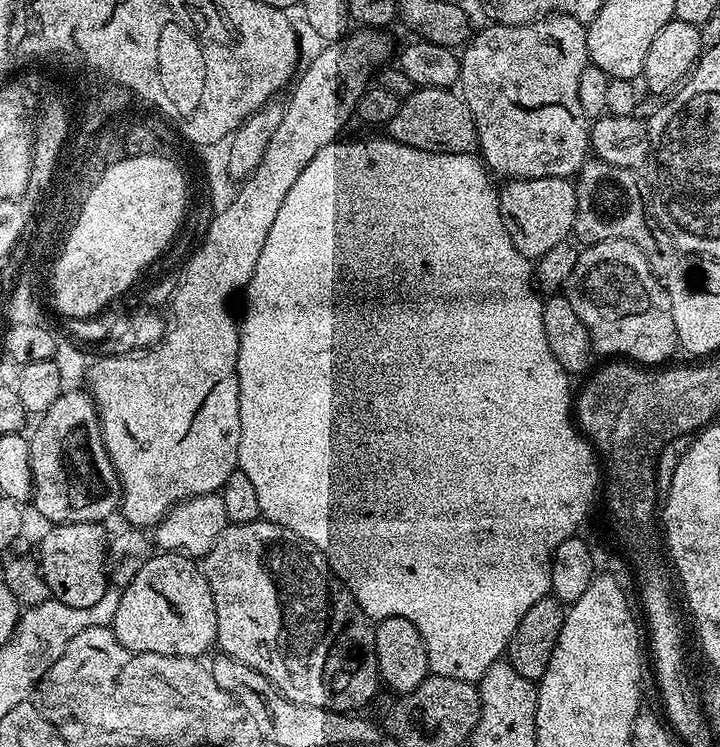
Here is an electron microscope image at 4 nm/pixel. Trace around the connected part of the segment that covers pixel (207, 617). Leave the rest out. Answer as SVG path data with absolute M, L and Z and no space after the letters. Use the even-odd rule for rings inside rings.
M178 552L152 555L146 566L138 570L138 578L123 585L118 614L114 614L110 627L126 650L203 657L203 652L216 644L214 598L203 567Z

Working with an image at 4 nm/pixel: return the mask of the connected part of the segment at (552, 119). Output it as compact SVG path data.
M552 14L547 17L549 20L537 18L531 24L501 24L493 22L489 28L484 28L480 33L473 35L467 41L460 62L460 79L458 81L458 91L463 96L464 101L470 106L470 114L476 123L480 146L479 155L485 165L497 177L515 178L517 180L529 180L530 178L550 178L551 176L562 176L565 178L575 177L583 166L585 160L590 156L590 117L582 110L582 102L578 102L578 81L582 79L582 70L586 70L589 64L588 59L588 29L583 24L579 24L572 16L563 14Z

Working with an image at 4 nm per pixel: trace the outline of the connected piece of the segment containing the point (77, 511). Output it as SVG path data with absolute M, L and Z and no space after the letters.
M65 390L65 392L55 400L54 406L50 406L50 410L46 410L39 417L40 425L33 430L32 436L28 440L28 457L30 458L30 470L32 471L32 499L30 501L31 507L36 507L36 512L42 519L48 520L49 525L54 524L95 524L97 522L107 521L107 516L112 511L119 509L122 504L122 493L120 490L120 476L116 472L114 462L110 458L110 454L106 450L106 442L102 434L102 426L100 425L100 412L96 408L96 402L92 399L87 391L72 392L72 390Z

